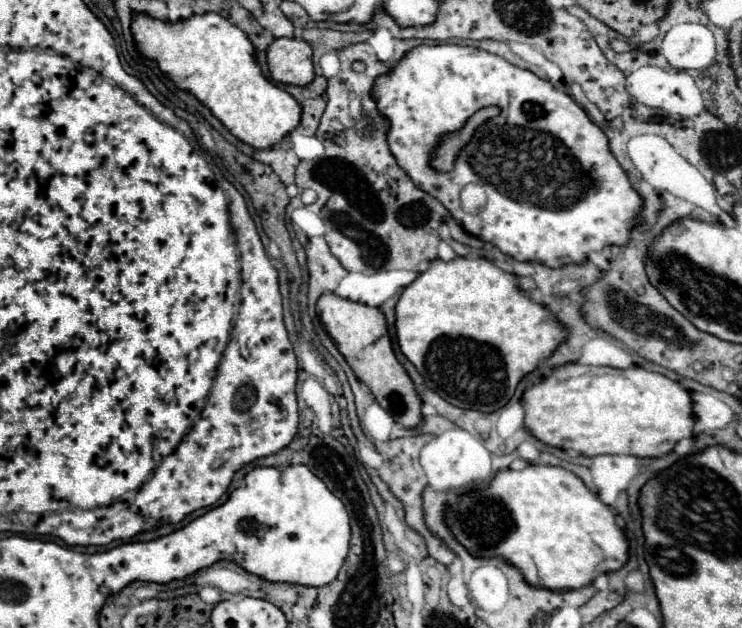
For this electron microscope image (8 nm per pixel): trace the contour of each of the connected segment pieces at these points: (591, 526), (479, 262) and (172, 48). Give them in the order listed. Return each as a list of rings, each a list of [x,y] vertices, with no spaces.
[[[528,465],[522,471],[498,471],[488,489],[476,489],[452,497],[450,509],[446,511],[446,521],[456,539],[474,557],[504,557],[522,571],[524,579],[532,587],[546,587],[554,591],[580,589],[590,585],[602,573],[622,569],[628,561],[628,539],[616,525],[612,507],[602,503],[580,477],[562,467]]]
[[[456,257],[448,263],[430,261],[430,267],[404,289],[396,303],[396,335],[400,351],[442,399],[460,409],[494,413],[514,397],[518,383],[568,339],[568,329],[554,313],[534,303],[518,287],[516,275],[504,273],[482,257]]]
[[[134,15],[132,33],[144,57],[158,61],[158,67],[180,89],[196,95],[214,117],[246,145],[254,149],[272,149],[300,125],[300,103],[262,75],[248,35],[222,15],[192,15],[178,23],[162,23],[148,15]]]

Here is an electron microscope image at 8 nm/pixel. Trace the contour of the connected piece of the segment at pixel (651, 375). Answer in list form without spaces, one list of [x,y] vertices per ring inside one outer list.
[[[568,363],[558,369],[542,383],[532,385],[524,391],[522,405],[526,411],[526,427],[536,439],[558,449],[574,449],[582,455],[602,453],[624,453],[636,457],[662,457],[668,455],[680,439],[694,437],[694,411],[690,393],[678,383],[660,373],[646,371],[642,367],[632,369],[610,369],[610,367],[588,367],[580,363]]]

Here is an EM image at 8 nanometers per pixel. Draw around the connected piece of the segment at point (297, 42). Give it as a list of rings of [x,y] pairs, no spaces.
[[[282,37],[268,47],[272,79],[288,85],[310,85],[314,79],[312,47],[304,39]]]

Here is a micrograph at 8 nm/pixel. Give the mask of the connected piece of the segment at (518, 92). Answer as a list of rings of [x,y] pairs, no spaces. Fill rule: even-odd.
[[[446,43],[432,47],[422,45],[406,53],[394,71],[376,81],[372,95],[376,97],[378,111],[390,119],[388,145],[400,167],[420,189],[440,199],[470,235],[496,245],[516,261],[536,261],[552,269],[586,263],[588,253],[592,251],[604,251],[604,247],[610,245],[624,247],[630,243],[630,231],[642,213],[644,201],[632,187],[628,173],[612,155],[604,131],[590,121],[586,111],[568,93],[554,87],[550,81],[544,81],[532,71],[520,69],[488,51]],[[482,93],[490,95],[484,103]],[[498,103],[508,103],[508,107],[478,129],[474,139],[460,151],[454,169],[448,173],[436,171],[430,165],[432,153],[438,149],[446,133],[460,131],[460,125],[464,125],[476,111],[490,105],[498,107]],[[566,133],[568,145],[560,143]],[[468,183],[482,185],[488,195],[488,203],[478,215],[470,215],[460,207],[460,191]]]

